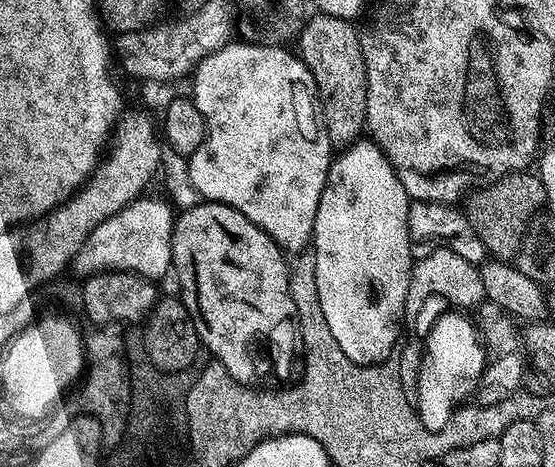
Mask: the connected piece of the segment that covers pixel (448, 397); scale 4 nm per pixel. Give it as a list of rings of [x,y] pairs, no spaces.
[[[448,310],[440,315],[433,324],[424,346],[424,354],[418,370],[416,392],[414,388],[414,407],[419,414],[419,422],[424,429],[437,432],[445,428],[446,423],[455,415],[456,409],[466,396],[477,391],[481,378],[485,373],[485,366],[488,366],[487,351],[479,334],[477,325],[465,317],[465,313]]]

